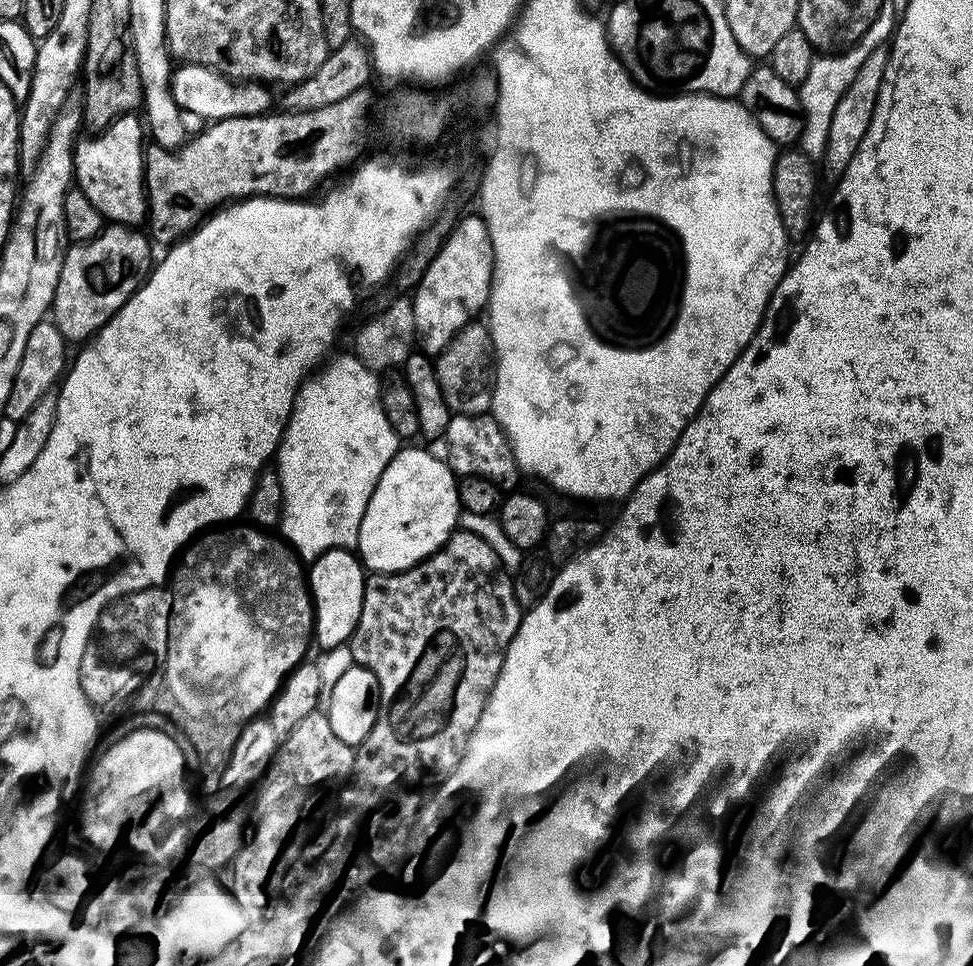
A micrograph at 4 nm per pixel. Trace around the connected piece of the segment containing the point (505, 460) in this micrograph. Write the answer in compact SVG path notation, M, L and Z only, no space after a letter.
M491 414L482 416L452 415L442 437L443 443L448 443L446 461L457 477L477 476L490 478L501 490L512 490L522 477L520 464L514 458L514 450L508 441L508 435Z

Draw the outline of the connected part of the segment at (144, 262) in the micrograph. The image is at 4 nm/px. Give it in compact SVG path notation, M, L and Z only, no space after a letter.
M109 223L100 229L100 235L92 240L76 242L65 251L62 262L62 274L58 274L58 286L54 290L50 319L58 326L65 341L80 340L87 341L100 331L102 325L110 322L112 317L125 302L130 299L140 288L141 284L148 279L148 273L154 267L154 256L152 260L152 248L154 244L141 229L127 224Z

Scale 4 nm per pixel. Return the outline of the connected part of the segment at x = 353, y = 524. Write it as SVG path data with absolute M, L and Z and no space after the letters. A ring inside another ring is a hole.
M355 354L335 356L315 374L309 375L301 386L284 437L280 440L274 457L284 495L284 514L278 528L283 539L295 549L299 559L304 562L311 562L321 552L329 552L332 548L352 550L357 547L359 527L362 526L367 503L398 449L397 434L391 428L383 410L382 384L377 373L371 372Z

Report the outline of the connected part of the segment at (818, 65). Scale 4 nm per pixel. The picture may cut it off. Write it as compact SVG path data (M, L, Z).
M881 14L876 16L874 22L871 23L870 29L867 30L855 47L848 49L845 53L822 54L813 59L806 80L798 89L804 110L803 134L800 136L798 144L800 150L806 153L814 162L824 157L834 108L836 108L842 95L854 80L854 75L862 66L862 62L869 57L874 49L883 47L891 39L895 31L895 25L896 20L893 15Z

